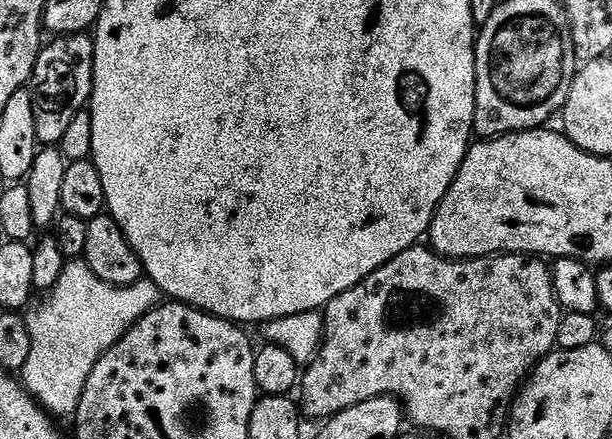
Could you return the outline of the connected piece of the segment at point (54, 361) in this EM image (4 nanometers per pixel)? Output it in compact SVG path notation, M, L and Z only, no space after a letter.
M73 258L66 263L63 274L59 274L59 282L55 282L55 286L44 297L45 300L33 313L28 313L27 319L29 321L29 333L31 334L31 354L27 357L27 362L21 368L19 379L26 392L54 418L60 416L69 416L69 418L76 417L77 407L83 398L83 390L87 386L87 378L91 378L91 370L95 370L95 362L99 362L99 358L103 358L103 354L107 350L111 350L111 346L115 346L115 342L119 342L119 338L123 338L123 334L127 334L127 330L131 330L131 326L135 326L137 320L142 320L149 311L157 307L159 301L162 299L163 293L154 286L152 280L143 278L139 282L135 282L126 288L120 288L114 284L103 282L103 278L99 278L95 274L95 270L87 267L84 259Z

